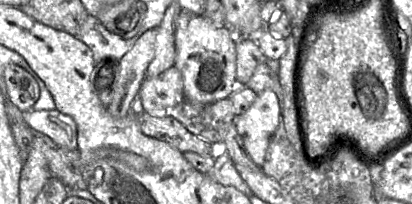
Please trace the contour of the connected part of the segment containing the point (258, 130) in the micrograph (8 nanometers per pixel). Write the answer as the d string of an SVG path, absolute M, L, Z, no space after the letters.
M270 89L259 93L251 107L236 117L235 127L243 140L244 148L250 159L260 168L279 122L279 98Z

